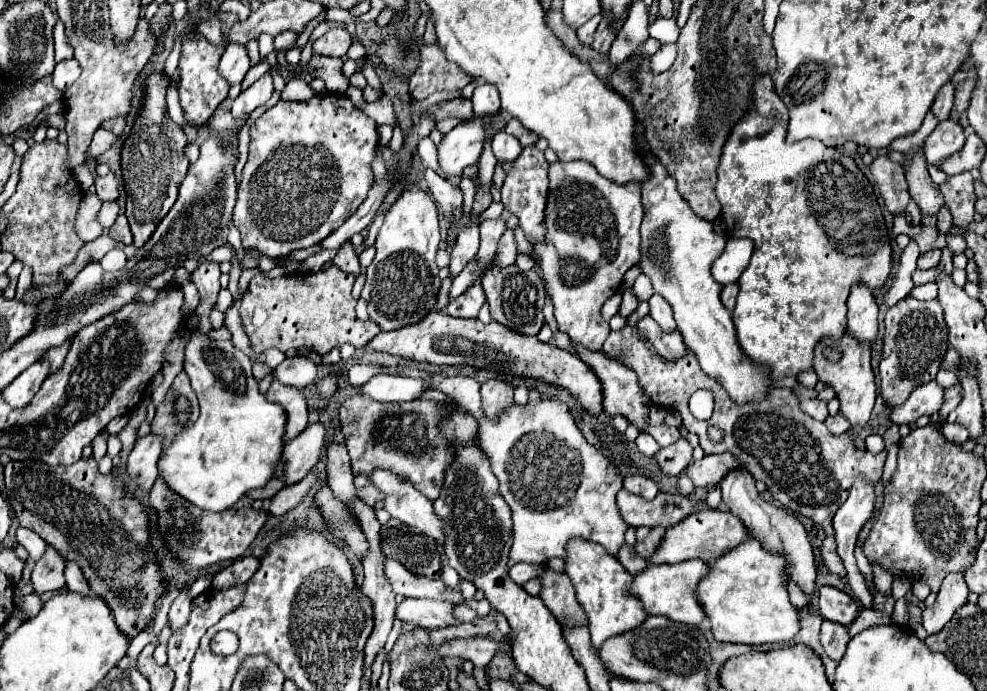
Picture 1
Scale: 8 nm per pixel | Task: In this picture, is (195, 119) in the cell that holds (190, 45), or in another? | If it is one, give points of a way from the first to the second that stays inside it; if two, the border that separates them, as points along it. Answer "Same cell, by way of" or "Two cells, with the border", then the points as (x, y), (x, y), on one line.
Same cell, by way of (197, 107)

